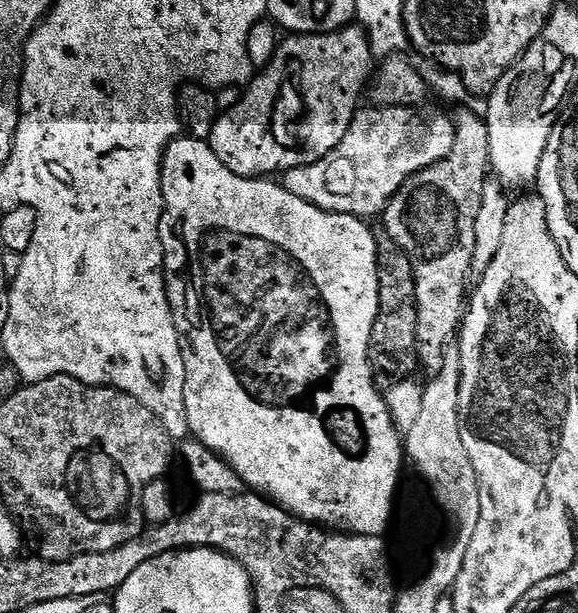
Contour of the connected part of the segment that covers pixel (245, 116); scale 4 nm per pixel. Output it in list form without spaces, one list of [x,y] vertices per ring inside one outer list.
[[[349,23],[342,29],[335,29],[332,33],[309,33],[307,35],[292,35],[287,38],[289,41],[281,40],[276,46],[276,53],[267,65],[263,66],[248,82],[244,93],[240,97],[237,105],[232,105],[223,110],[220,116],[216,118],[212,133],[208,136],[208,144],[211,145],[214,155],[218,155],[218,159],[230,171],[234,171],[234,175],[239,177],[259,177],[267,178],[272,173],[279,171],[287,171],[298,165],[313,165],[316,161],[329,156],[333,152],[333,143],[339,142],[340,138],[348,134],[348,129],[358,112],[356,100],[360,97],[360,92],[365,92],[366,86],[369,84],[370,78],[374,73],[374,58],[372,48],[368,42],[368,37],[364,34],[359,24]]]

